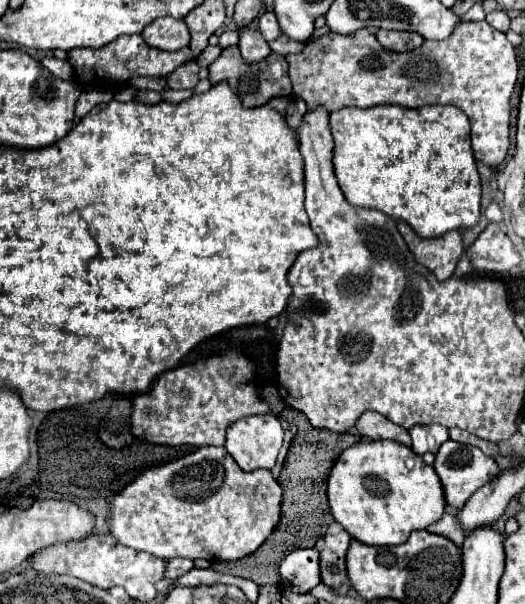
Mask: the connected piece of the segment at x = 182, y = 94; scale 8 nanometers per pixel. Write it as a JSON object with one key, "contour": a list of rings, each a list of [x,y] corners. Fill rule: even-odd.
{"contour":[[[166,88],[166,90],[162,92],[162,98],[168,100],[168,102],[172,102],[172,104],[176,104],[176,102],[188,100],[192,94],[194,94],[192,90],[170,90],[170,88]]]}

